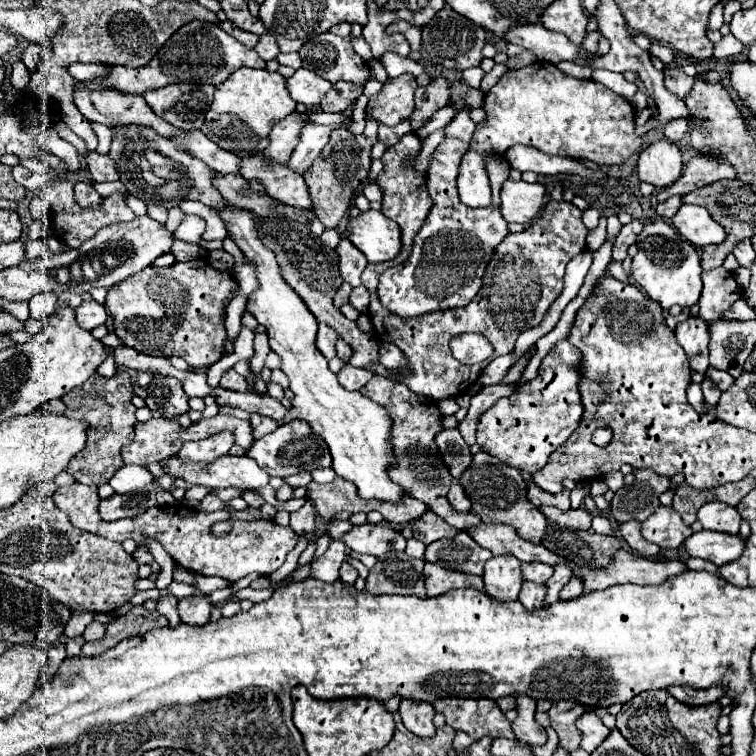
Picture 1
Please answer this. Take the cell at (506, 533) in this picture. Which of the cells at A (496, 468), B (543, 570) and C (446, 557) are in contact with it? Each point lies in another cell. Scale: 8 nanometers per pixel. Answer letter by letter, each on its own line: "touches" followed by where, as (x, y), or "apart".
A: touches (514, 528)
B: touches (539, 560)
C: touches (478, 543)

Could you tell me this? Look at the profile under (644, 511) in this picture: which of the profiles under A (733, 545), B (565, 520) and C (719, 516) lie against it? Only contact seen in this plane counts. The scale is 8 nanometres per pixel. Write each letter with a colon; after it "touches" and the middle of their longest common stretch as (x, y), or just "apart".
A: apart
B: apart
C: apart

